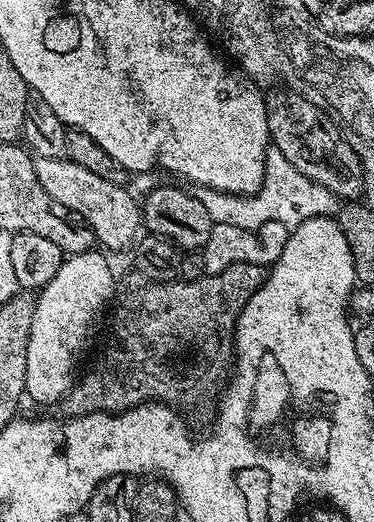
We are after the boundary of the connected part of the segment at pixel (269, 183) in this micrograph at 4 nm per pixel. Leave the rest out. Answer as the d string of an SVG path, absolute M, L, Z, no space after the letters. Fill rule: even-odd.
M269 147L266 154L266 170L262 184L252 196L237 196L229 192L219 192L213 188L197 187L194 194L210 214L213 224L257 228L266 222L282 222L289 230L297 228L315 216L332 216L338 208L338 198L326 186L318 186L306 174L302 174L290 162L282 150Z

